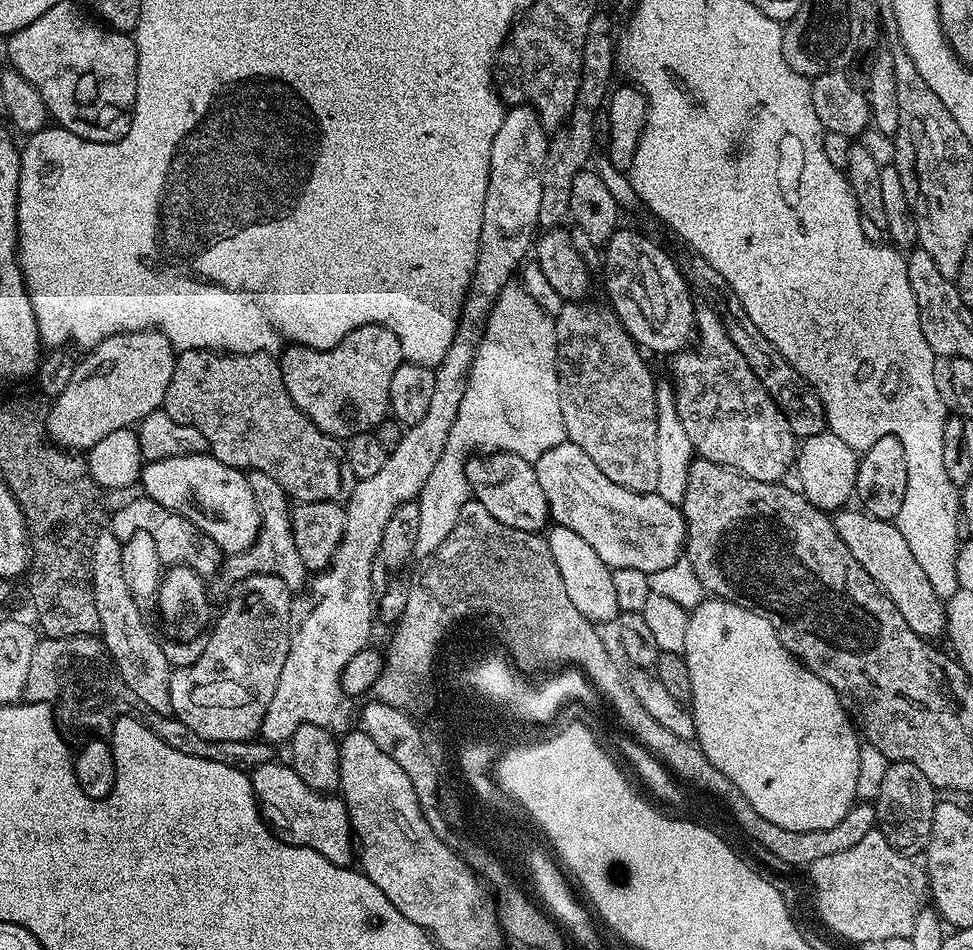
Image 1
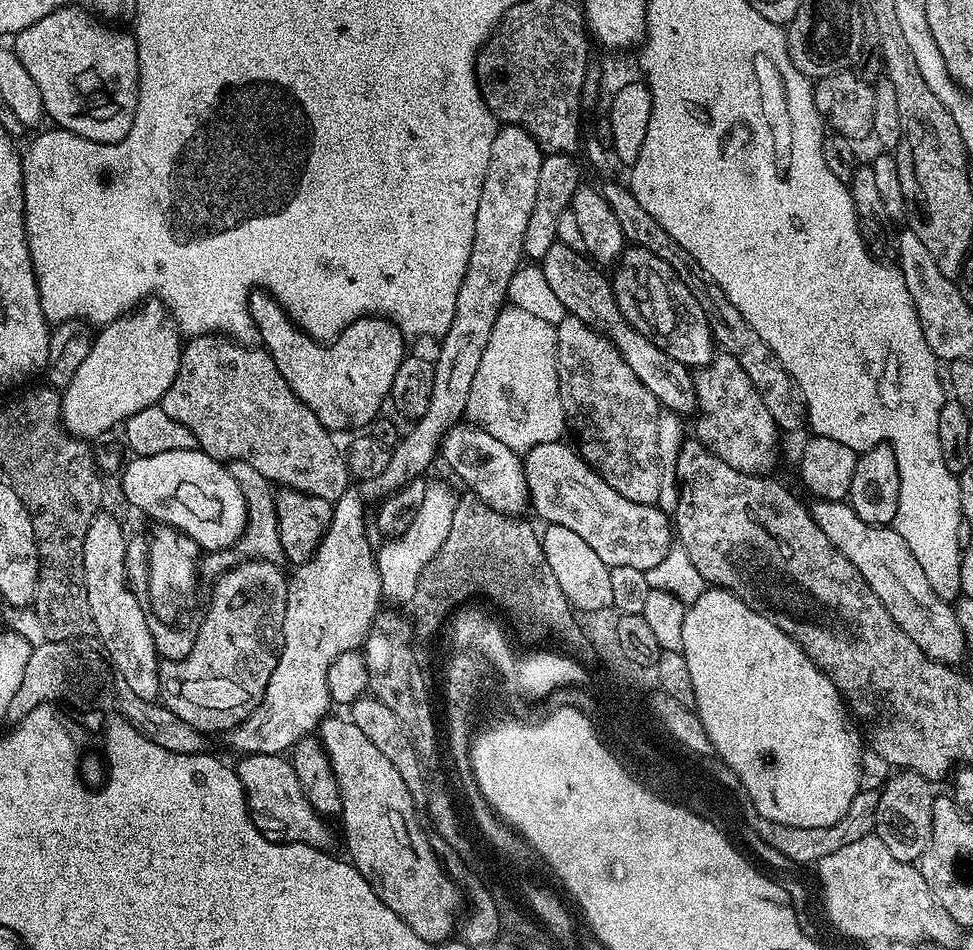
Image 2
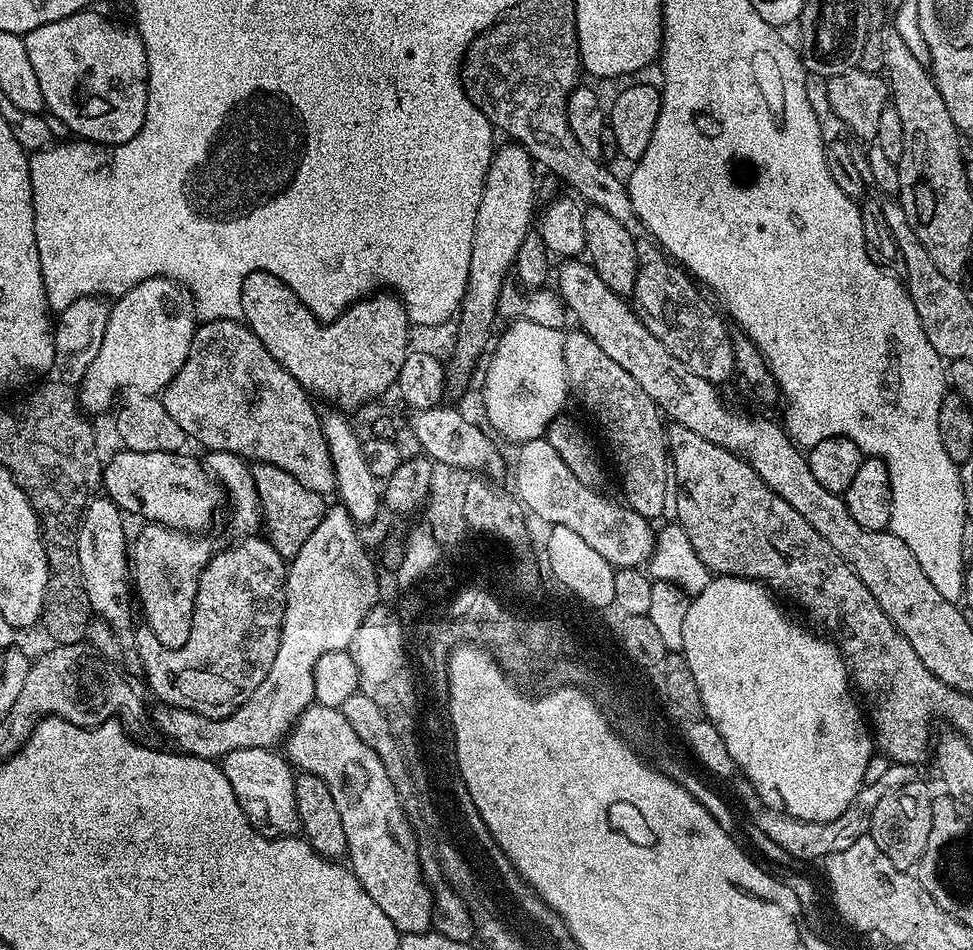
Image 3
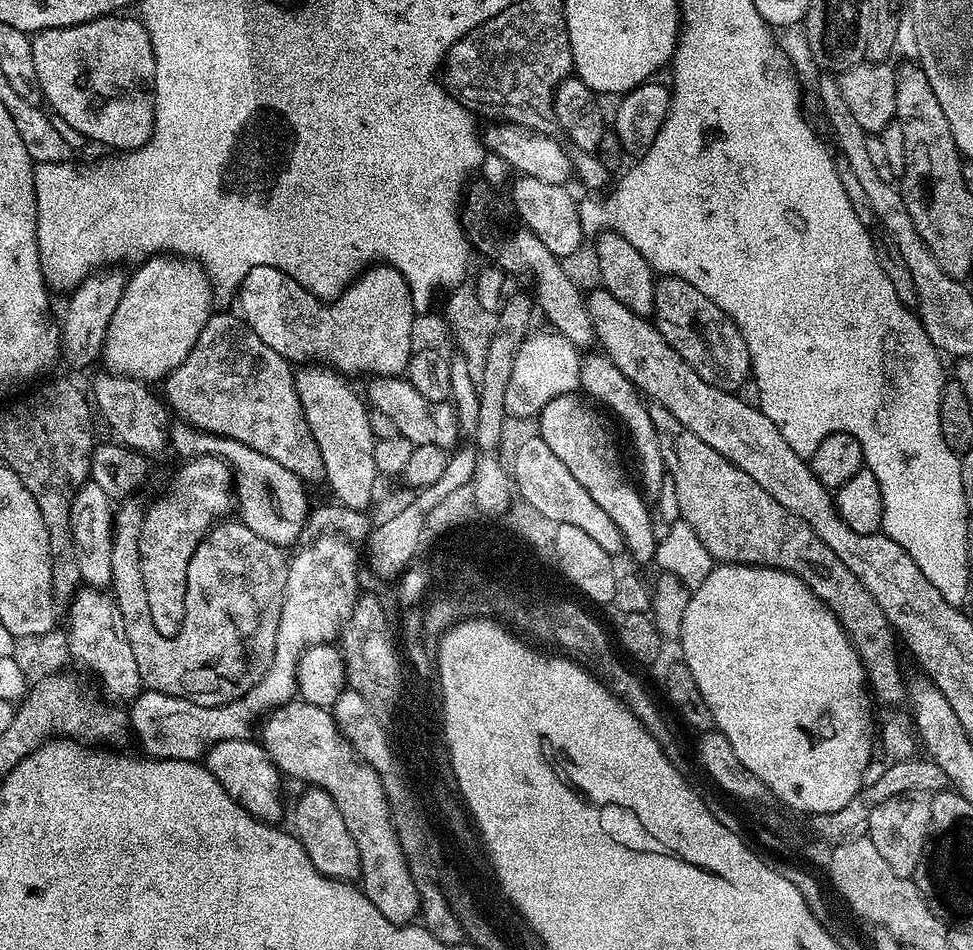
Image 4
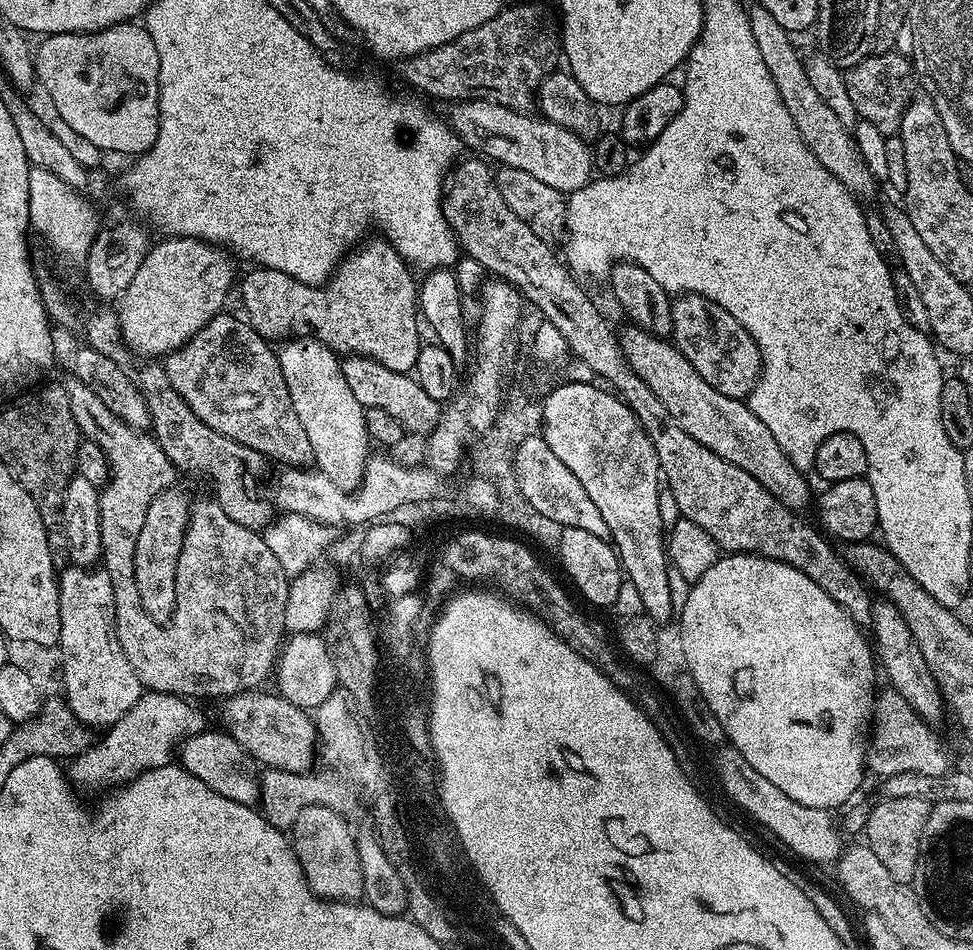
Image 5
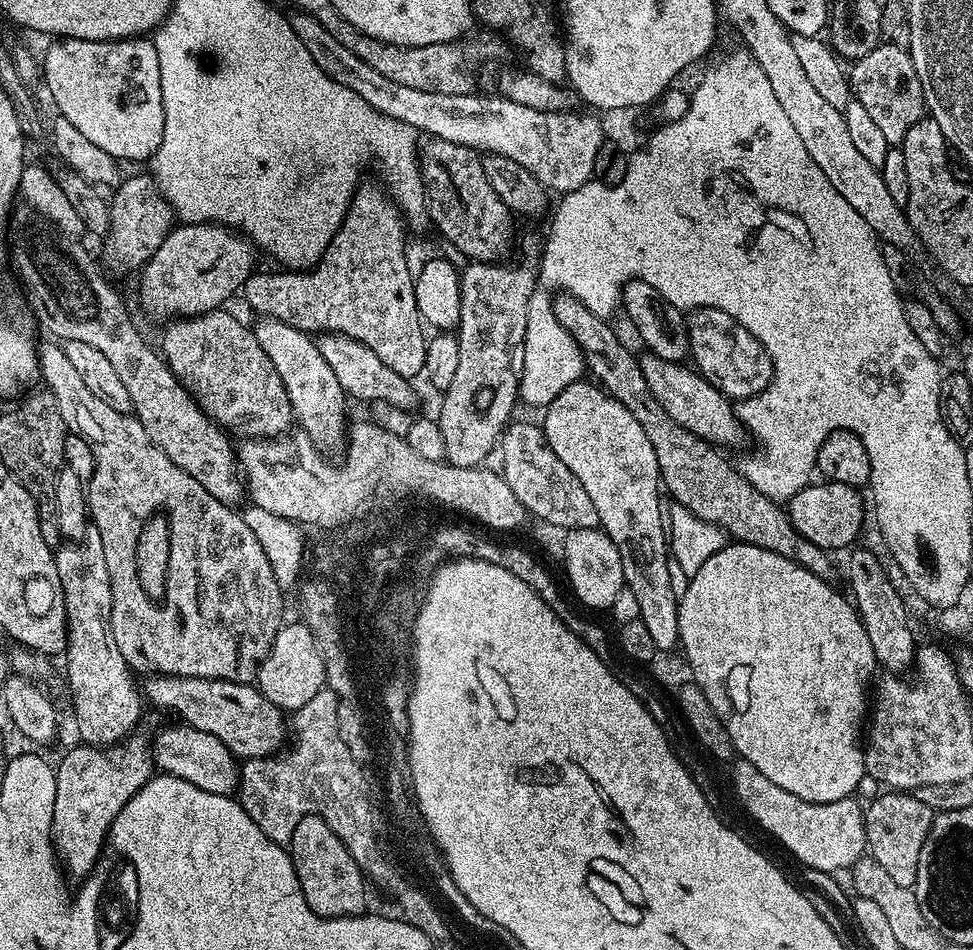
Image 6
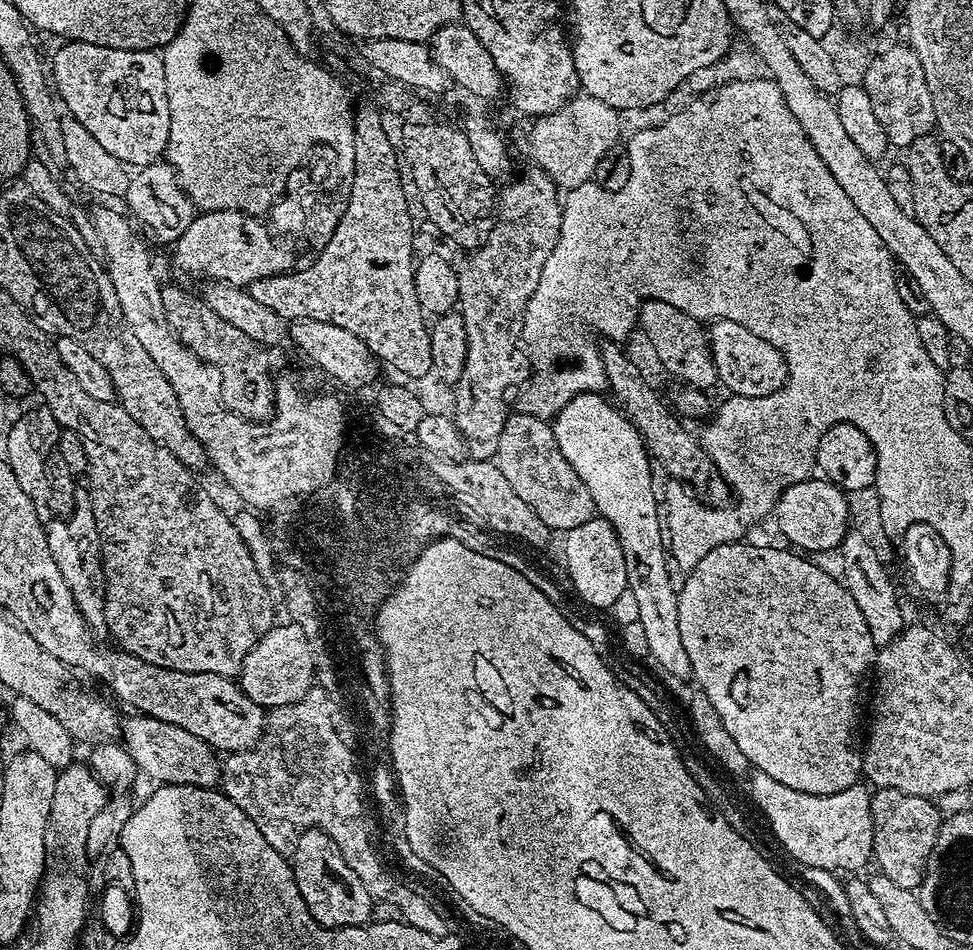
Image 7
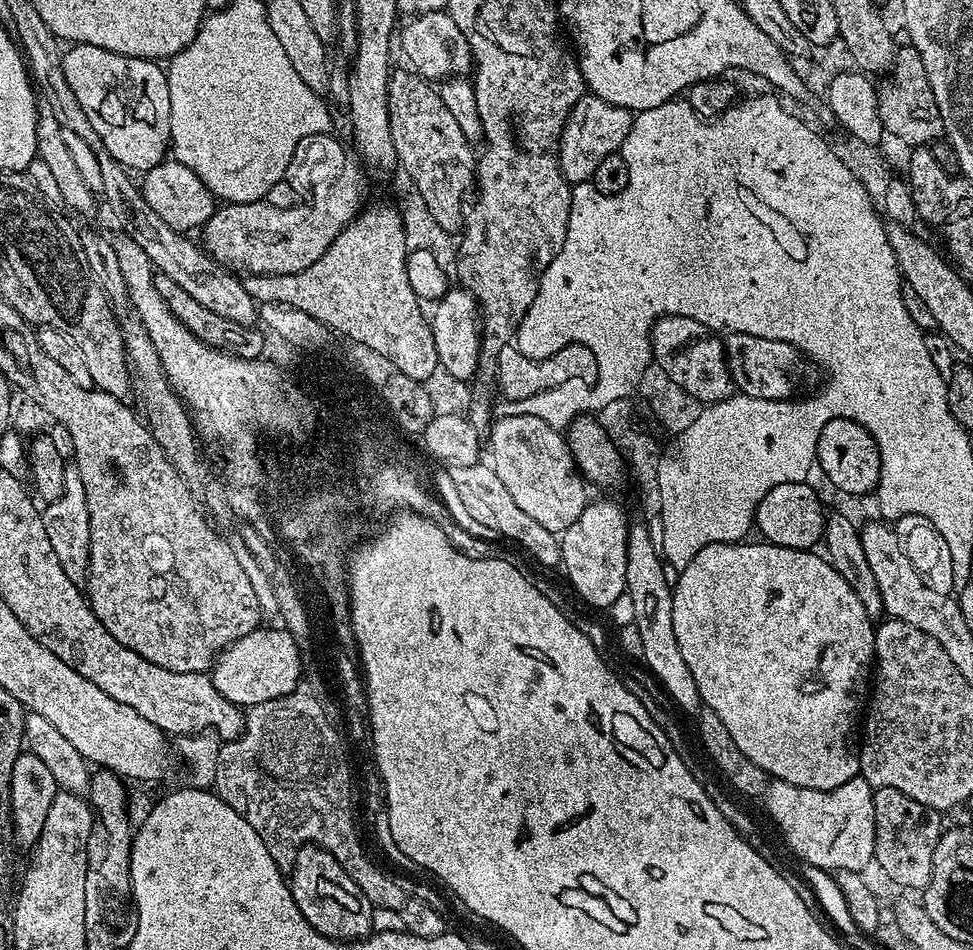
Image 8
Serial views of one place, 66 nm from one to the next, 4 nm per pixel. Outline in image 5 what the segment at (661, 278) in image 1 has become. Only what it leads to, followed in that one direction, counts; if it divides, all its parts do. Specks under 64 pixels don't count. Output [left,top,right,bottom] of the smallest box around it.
[671,292,760,400]

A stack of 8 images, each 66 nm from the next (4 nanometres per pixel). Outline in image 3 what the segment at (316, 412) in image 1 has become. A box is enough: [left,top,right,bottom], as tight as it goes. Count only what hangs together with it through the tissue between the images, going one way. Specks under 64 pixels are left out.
[242,272,410,410]

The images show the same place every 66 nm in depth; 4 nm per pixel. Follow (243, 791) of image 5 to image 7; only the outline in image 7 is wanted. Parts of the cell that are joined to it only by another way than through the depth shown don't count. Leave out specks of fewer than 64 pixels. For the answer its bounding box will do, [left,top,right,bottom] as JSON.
[122,714,218,788]

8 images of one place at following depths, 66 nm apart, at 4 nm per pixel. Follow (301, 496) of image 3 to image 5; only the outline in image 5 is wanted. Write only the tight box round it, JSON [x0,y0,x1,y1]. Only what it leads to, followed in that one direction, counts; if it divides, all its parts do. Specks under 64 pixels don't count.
[131,362,274,530]

